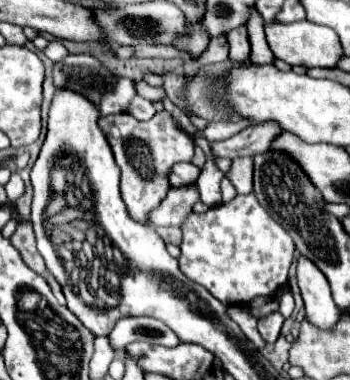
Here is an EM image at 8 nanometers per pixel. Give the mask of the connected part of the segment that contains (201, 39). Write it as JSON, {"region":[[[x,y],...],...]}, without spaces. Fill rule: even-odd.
{"region":[[[193,31],[193,35],[181,37],[179,41],[175,41],[175,47],[189,51],[191,57],[201,55],[207,49],[207,45],[209,45],[209,37],[203,31]]]}

